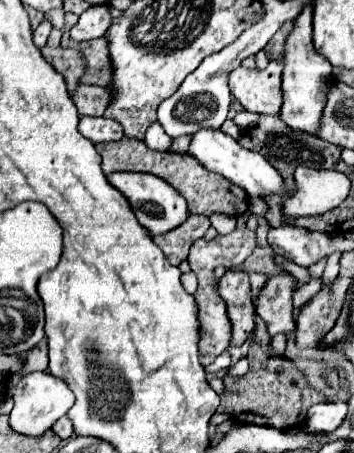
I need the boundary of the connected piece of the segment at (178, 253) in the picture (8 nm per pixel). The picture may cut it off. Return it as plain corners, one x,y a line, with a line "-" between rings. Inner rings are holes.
189,216
181,226
173,228
161,236
151,236
151,238
163,250
165,258
173,266
179,266
181,262
187,260
193,242
203,238
207,228
209,228
207,216

